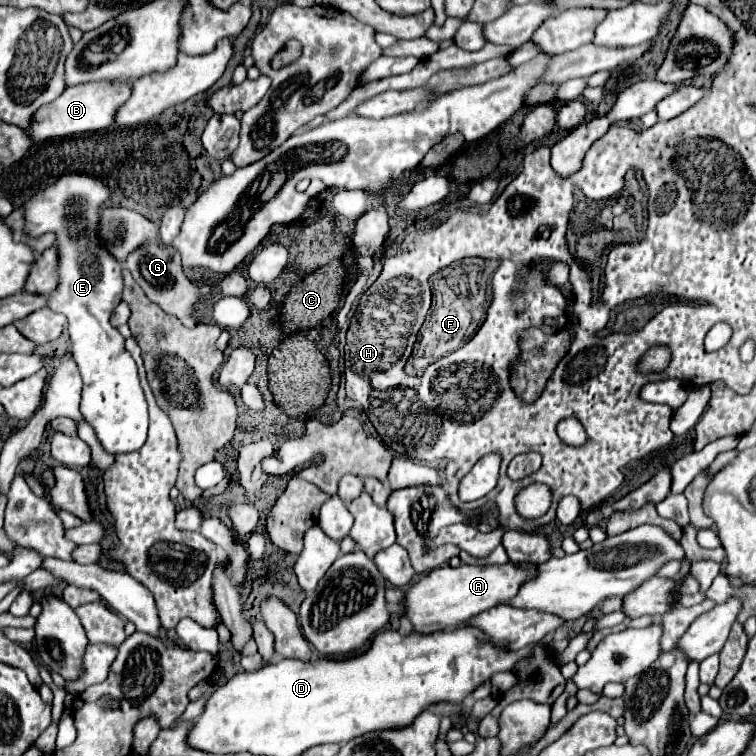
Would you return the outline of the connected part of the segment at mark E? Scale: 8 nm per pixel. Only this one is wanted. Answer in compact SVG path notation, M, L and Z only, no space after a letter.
M66 174L60 176L54 184L38 188L36 194L22 204L22 210L26 220L24 232L28 236L36 238L46 232L56 234L58 286L52 290L52 294L48 294L48 308L68 318L72 354L84 380L80 412L86 418L86 422L96 430L96 436L102 442L104 450L110 454L122 454L122 452L132 452L144 444L148 432L148 408L136 374L136 362L126 352L122 334L110 324L110 314L122 300L124 282L122 282L122 264L104 248L100 240L100 216L102 216L102 206L106 204L108 198L110 194L102 180L88 174Z

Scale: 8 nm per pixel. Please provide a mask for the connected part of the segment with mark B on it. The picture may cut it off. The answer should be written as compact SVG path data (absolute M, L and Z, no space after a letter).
M80 84L74 88L66 88L54 102L44 104L32 114L30 128L26 134L36 140L48 140L48 138L58 138L58 136L70 136L78 132L94 132L108 128L114 122L116 108L128 98L130 84Z

